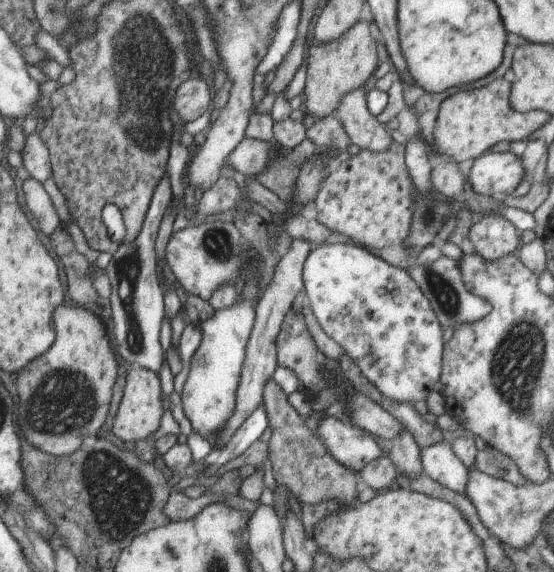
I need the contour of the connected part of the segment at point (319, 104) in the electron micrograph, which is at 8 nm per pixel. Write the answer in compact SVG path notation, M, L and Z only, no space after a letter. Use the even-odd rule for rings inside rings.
M363 18L358 20L348 32L330 44L315 43L311 46L306 58L307 74L303 92L306 94L306 108L316 118L333 115L340 100L352 90L360 88L376 70L376 42L370 36L366 22L368 20Z

